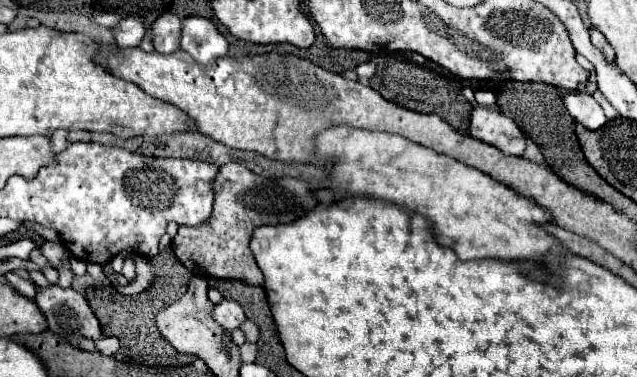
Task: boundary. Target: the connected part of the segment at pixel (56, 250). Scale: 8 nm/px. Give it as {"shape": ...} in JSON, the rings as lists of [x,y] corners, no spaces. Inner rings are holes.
{"shape":[[[44,242],[44,244],[40,246],[40,250],[48,256],[48,260],[52,260],[54,268],[60,268],[60,262],[62,262],[64,252],[66,252],[66,248],[64,248],[60,242],[58,242],[58,244],[54,244],[54,242]]]}

